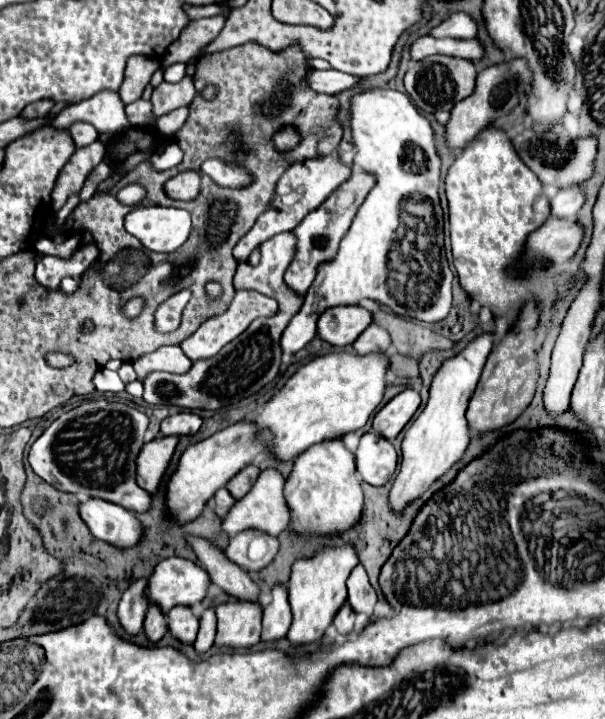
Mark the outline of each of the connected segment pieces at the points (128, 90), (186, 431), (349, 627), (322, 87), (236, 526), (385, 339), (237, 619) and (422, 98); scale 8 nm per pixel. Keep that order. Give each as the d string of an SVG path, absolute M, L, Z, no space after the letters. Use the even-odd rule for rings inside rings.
M130 56L124 72L124 82L120 86L120 98L124 104L140 100L144 88L148 86L152 74L160 68L160 62L156 58L148 56Z
M180 412L174 416L168 416L160 424L162 436L192 436L202 426L202 418L192 412Z
M344 604L344 606L338 610L336 618L334 618L334 626L336 626L338 634L342 634L342 636L350 634L350 632L354 630L354 620L356 620L354 610L352 610L348 604Z
M312 70L308 74L308 82L316 92L324 94L340 94L344 90L350 90L360 84L358 76L350 76L338 70Z
M264 470L250 492L232 506L232 512L228 512L228 516L222 518L222 532L226 532L228 536L236 536L238 532L250 528L256 528L268 536L278 536L280 532L284 532L290 524L290 512L284 500L284 480L286 478L280 476L276 470Z
M370 324L362 334L360 338L354 342L354 350L358 354L370 354L370 352L386 352L390 348L392 340L390 340L390 334L376 326L376 324Z
M232 600L228 604L220 604L216 608L218 618L218 632L216 632L216 646L228 648L252 648L260 642L260 622L262 622L262 608L254 602L240 602Z
M428 56L420 62L412 62L406 76L404 86L412 102L418 106L418 110L434 114L440 110L452 110L454 104L464 100L474 92L476 86L476 68L472 62L452 56Z

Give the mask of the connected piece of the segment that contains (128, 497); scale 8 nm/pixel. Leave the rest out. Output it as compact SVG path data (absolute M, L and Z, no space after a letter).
M104 398L84 402L70 412L60 414L42 436L30 446L28 462L36 476L80 498L102 498L132 512L146 512L150 494L144 492L136 480L136 456L144 446L144 432L148 416L122 402L108 402Z

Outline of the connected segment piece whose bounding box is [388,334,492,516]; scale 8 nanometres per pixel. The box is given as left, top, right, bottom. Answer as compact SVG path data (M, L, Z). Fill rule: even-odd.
M482 334L474 342L470 342L458 356L446 360L430 386L430 400L418 420L406 430L402 440L402 462L400 472L392 484L388 506L390 510L400 516L408 504L420 498L436 480L440 480L462 456L468 448L472 430L464 418L472 392L478 384L480 372L486 364L486 358L492 350L492 336Z

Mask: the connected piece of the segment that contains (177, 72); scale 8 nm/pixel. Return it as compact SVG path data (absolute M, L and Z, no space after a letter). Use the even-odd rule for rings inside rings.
M172 64L166 72L164 72L164 80L166 82L180 82L186 74L186 64Z

